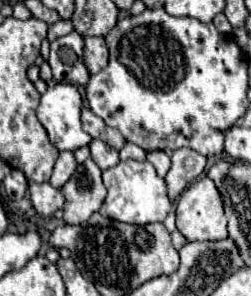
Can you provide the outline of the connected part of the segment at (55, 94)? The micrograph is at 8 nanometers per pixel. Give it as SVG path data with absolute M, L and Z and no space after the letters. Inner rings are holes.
M55 83L49 85L37 107L37 119L45 127L49 141L59 151L75 151L89 145L91 135L81 127L81 95L75 85Z

